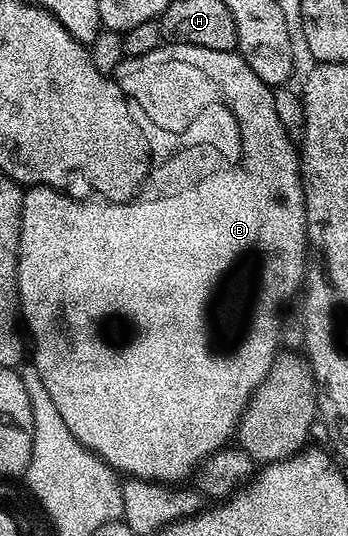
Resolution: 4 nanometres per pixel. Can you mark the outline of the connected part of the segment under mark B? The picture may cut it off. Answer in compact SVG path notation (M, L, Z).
M178 42L160 44L138 58L126 57L117 65L115 81L129 105L142 107L141 118L155 120L151 126L175 130L189 124L193 130L193 146L219 148L221 168L230 171L212 175L178 197L170 196L168 200L160 198L157 202L141 206L108 200L78 200L49 186L28 187L23 193L21 239L17 249L17 295L21 298L19 314L28 337L29 334L33 337L31 365L39 372L39 380L43 380L59 416L63 416L63 424L71 428L71 436L99 455L118 475L141 478L147 482L181 484L205 459L222 449L228 438L230 441L234 437L250 396L259 388L279 353L277 341L281 338L281 309L296 290L298 293L302 289L306 280L307 243L299 150L287 136L283 124L279 124L273 90L263 84L263 80L247 68L241 55L233 50L212 50Z

